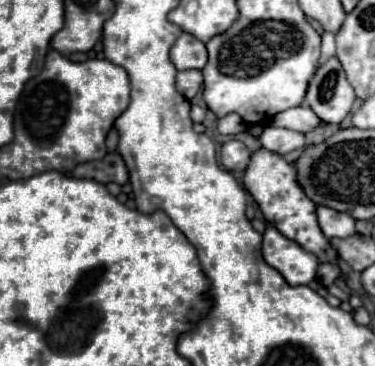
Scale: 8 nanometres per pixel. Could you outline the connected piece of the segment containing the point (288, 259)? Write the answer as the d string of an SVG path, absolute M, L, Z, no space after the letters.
M272 225L262 235L262 257L288 285L308 285L316 277L316 255L280 235Z

